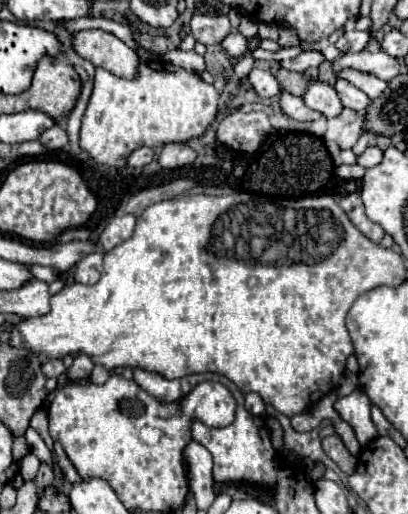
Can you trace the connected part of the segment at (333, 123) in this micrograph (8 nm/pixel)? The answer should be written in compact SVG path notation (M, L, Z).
M344 108L336 118L328 120L328 140L334 140L342 150L350 150L364 130L364 116L356 110Z

